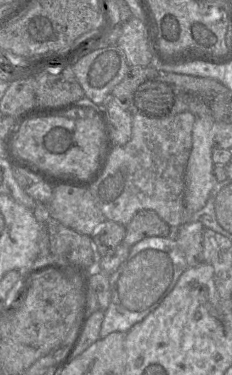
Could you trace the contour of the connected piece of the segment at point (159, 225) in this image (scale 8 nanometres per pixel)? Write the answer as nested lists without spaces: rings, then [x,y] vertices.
[[[150,209],[138,211],[125,227],[123,243],[129,246],[147,237],[170,237],[173,236],[174,231],[155,211]]]

